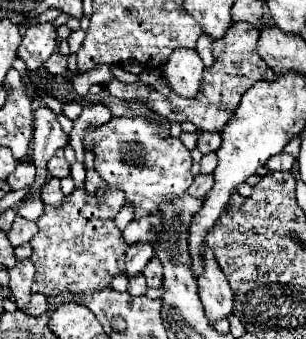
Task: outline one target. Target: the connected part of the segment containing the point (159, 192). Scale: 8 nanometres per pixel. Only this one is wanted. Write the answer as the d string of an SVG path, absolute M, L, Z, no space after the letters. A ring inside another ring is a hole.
M111 118L101 128L85 130L85 148L95 154L95 170L113 188L121 188L125 198L135 208L135 218L147 214L161 214L161 204L173 204L179 210L179 220L189 226L191 214L201 208L201 198L187 194L193 182L191 154L179 138L161 136L163 124L159 120L134 118Z

